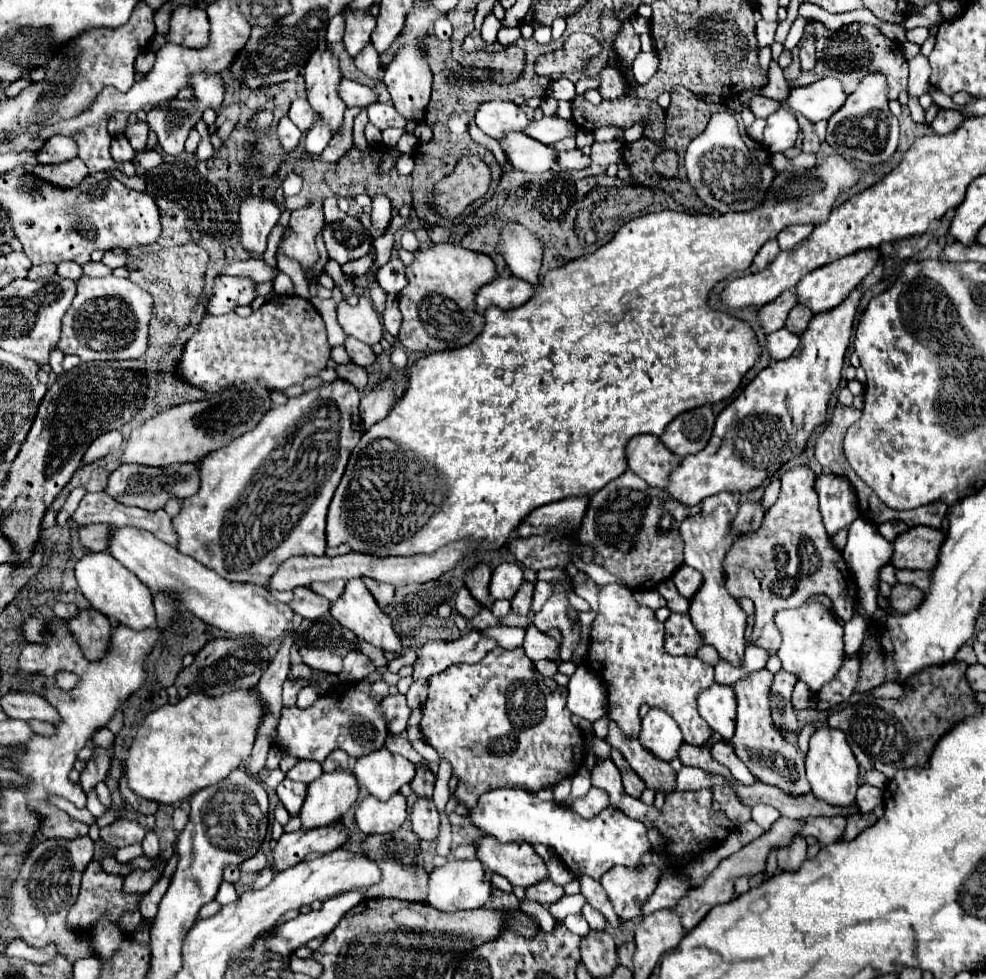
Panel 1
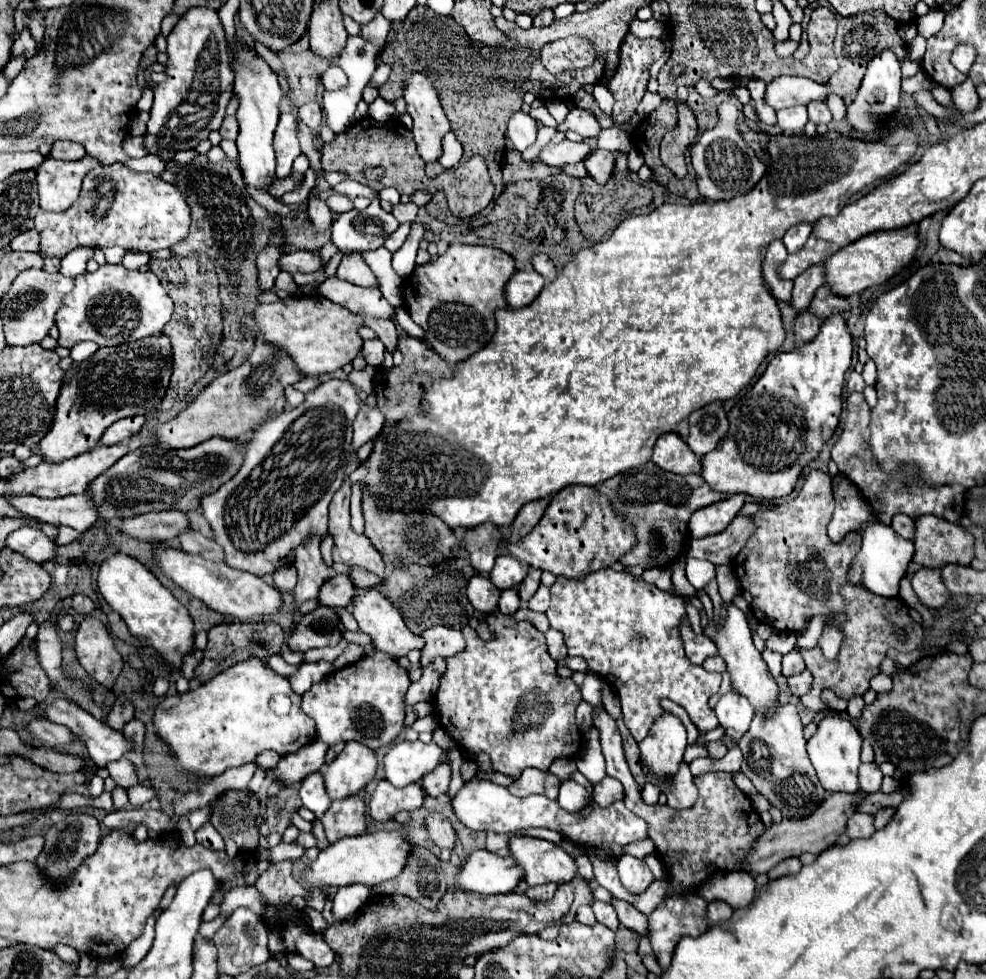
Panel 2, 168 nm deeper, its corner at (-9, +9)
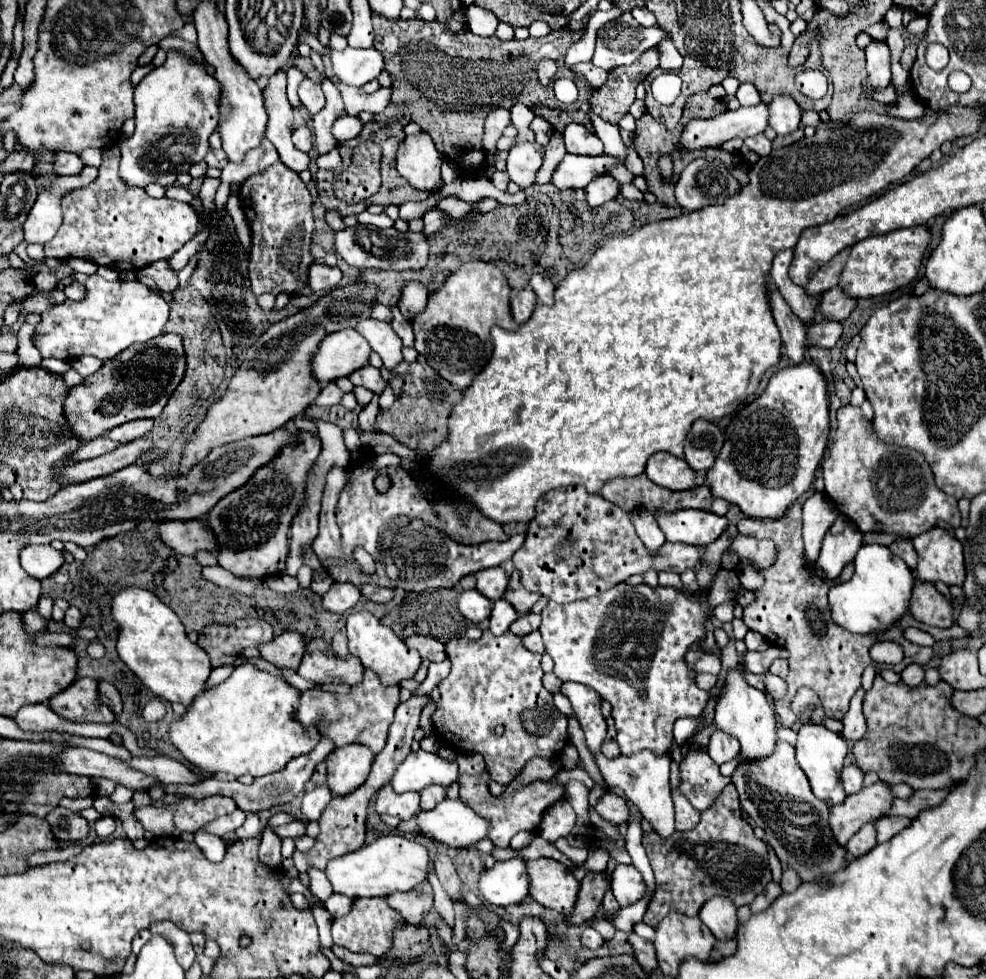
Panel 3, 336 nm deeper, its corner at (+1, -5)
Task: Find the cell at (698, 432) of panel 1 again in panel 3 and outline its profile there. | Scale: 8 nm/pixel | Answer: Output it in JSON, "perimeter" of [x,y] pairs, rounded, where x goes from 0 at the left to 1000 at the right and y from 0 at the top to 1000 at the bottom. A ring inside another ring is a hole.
{"perimeter":[[[707,428],[695,446],[695,471],[705,481],[717,481],[729,465],[733,444],[725,432]]]}

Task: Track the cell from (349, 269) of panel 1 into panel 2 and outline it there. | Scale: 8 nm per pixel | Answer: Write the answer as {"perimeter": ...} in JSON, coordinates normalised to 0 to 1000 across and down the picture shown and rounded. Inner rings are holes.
{"perimeter":[[[407,228],[405,234],[390,246],[390,252],[392,252],[397,258],[401,258],[401,256],[409,250],[409,246],[411,246],[413,240],[415,240],[415,232],[417,232],[417,228]]]}

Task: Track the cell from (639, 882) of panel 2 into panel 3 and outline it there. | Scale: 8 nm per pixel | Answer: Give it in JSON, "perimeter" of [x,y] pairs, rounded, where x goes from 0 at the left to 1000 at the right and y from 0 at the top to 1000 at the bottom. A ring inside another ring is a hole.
{"perimeter":[[[626,884],[626,888],[622,890],[620,908],[628,926],[636,926],[652,916],[654,900],[642,884]]]}

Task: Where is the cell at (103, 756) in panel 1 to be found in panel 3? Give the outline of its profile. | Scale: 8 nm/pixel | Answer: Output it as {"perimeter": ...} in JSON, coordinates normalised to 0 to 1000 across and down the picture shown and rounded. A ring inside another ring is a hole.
{"perimeter":[[[100,696],[100,706],[102,706],[102,716],[117,728],[121,730],[125,726],[125,718],[123,718],[123,712],[121,712],[121,706],[109,698],[109,696]]]}

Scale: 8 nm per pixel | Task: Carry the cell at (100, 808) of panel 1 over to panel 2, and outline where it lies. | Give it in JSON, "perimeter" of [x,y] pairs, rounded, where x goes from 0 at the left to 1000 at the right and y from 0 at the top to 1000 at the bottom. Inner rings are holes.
{"perimeter":[[[58,716],[48,724],[48,734],[70,743],[88,763],[90,773],[96,781],[104,783],[111,777],[123,775],[131,765],[133,757],[123,747],[113,745],[109,739],[96,734],[86,724],[70,716]]]}

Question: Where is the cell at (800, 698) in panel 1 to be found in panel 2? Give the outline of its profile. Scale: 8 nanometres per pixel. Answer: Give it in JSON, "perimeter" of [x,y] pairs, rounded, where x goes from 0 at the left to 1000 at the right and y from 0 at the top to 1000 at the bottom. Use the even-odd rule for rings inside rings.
{"perimeter":[[[816,683],[814,687],[808,687],[808,689],[798,692],[798,700],[800,700],[802,708],[804,708],[804,710],[808,710],[808,712],[812,712],[814,708],[818,708],[818,706],[820,706],[823,696],[825,696],[825,692],[823,692],[823,687],[820,687],[818,683]]]}

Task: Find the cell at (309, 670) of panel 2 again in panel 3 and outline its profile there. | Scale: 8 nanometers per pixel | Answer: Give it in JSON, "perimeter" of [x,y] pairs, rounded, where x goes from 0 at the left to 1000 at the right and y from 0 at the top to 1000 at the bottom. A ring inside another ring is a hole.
{"perimeter":[[[311,667],[301,683],[301,687],[317,696],[322,700],[326,698],[364,698],[366,696],[366,685],[368,679],[362,671],[352,671],[350,675],[340,671],[340,669],[330,669],[330,667]]]}

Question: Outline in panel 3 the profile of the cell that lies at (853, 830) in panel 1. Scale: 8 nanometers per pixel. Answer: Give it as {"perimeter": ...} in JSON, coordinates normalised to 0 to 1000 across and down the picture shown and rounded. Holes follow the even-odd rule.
{"perimeter":[[[896,832],[894,837],[887,839],[887,847],[889,847],[889,861],[898,861],[902,859],[906,853],[910,853],[918,843],[922,843],[924,837],[920,835],[904,835],[904,832]]]}

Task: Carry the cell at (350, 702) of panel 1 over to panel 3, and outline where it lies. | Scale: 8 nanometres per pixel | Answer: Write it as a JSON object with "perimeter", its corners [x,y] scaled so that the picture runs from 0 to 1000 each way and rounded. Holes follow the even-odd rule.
{"perimeter":[[[376,683],[368,685],[368,696],[356,700],[354,708],[334,708],[328,704],[313,704],[305,708],[301,736],[307,743],[317,741],[328,753],[336,755],[340,763],[350,763],[354,759],[364,759],[374,763],[380,771],[392,757],[392,745],[399,736],[401,722],[405,720],[405,700],[388,700],[384,689]]]}

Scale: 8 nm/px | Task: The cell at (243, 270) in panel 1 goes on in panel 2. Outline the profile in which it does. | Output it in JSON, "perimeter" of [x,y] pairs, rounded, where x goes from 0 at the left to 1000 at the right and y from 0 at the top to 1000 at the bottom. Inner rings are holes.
{"perimeter":[[[297,256],[297,258],[291,258],[283,265],[285,269],[285,275],[287,277],[293,277],[293,279],[319,279],[319,277],[326,277],[328,275],[328,267],[324,263],[324,258],[317,258],[317,256]]]}

